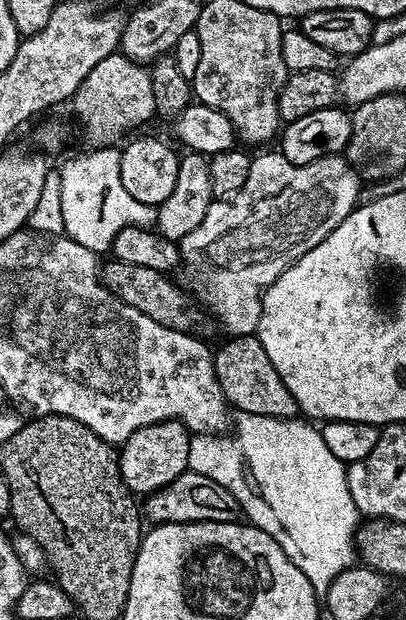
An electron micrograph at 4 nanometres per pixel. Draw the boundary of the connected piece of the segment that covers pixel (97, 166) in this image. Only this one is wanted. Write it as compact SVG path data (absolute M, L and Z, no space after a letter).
M114 145L86 149L83 155L68 160L58 175L58 207L62 210L65 238L95 253L109 252L114 238L125 227L149 228L158 222L155 208L136 201L124 189L124 181L120 181L121 156L121 150Z

